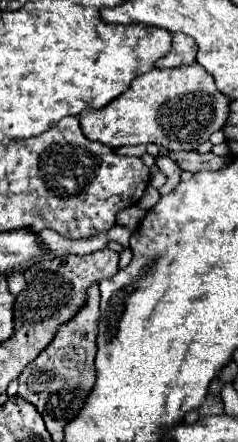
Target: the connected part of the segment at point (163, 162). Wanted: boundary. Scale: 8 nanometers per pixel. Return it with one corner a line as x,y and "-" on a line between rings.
158,156
155,163
156,166
158,166
158,170
160,170
160,172
164,172
164,174
168,176
168,182
166,182
158,192
160,192
160,196
170,194
170,190
172,190
172,188
176,188
176,186
178,186
178,182
180,182
180,170
176,168
176,162
168,156

